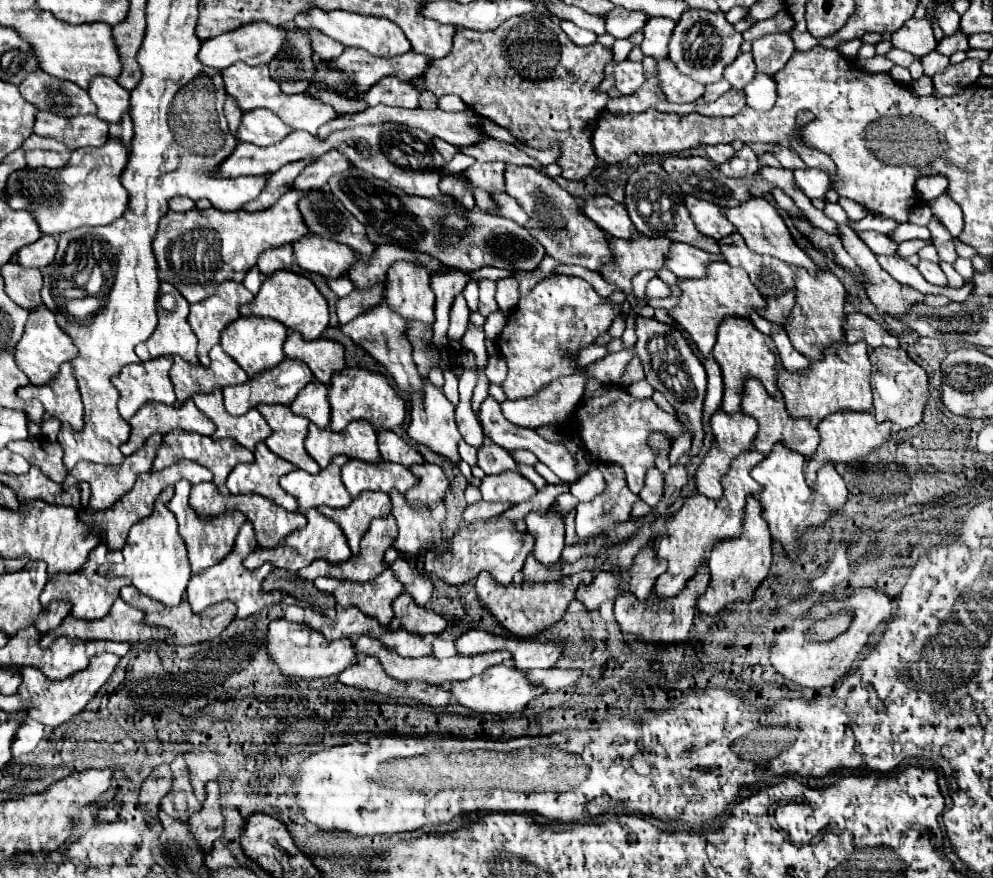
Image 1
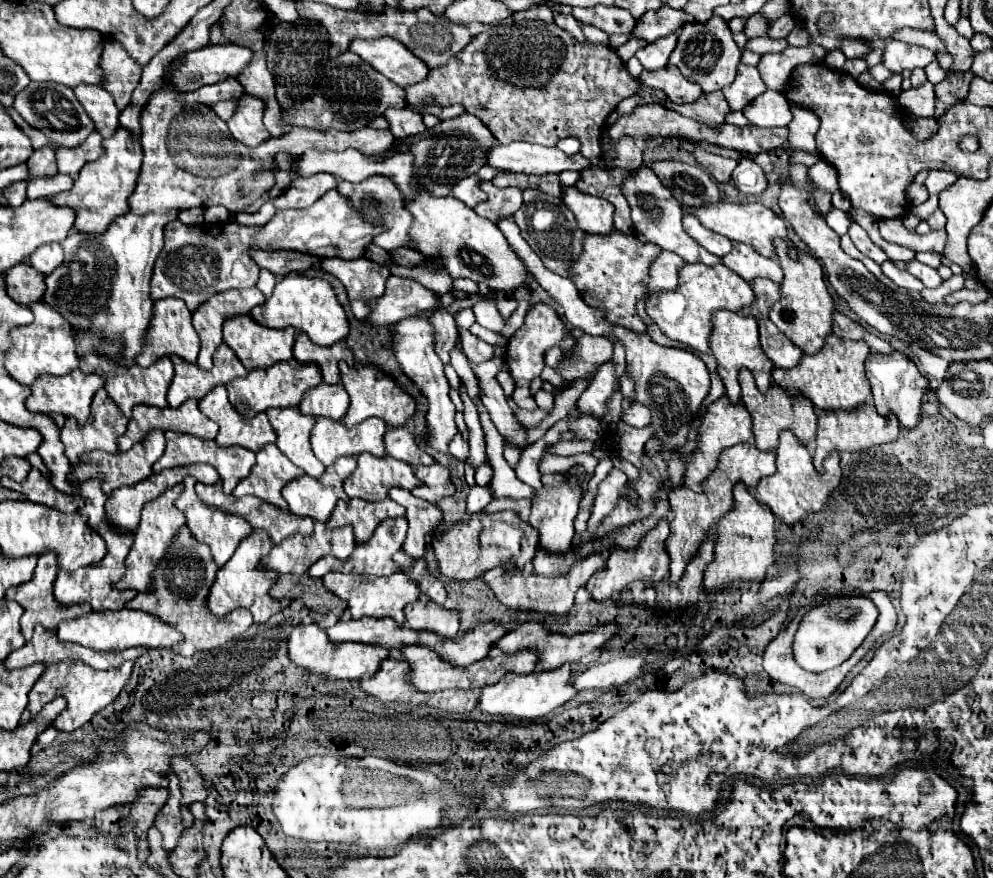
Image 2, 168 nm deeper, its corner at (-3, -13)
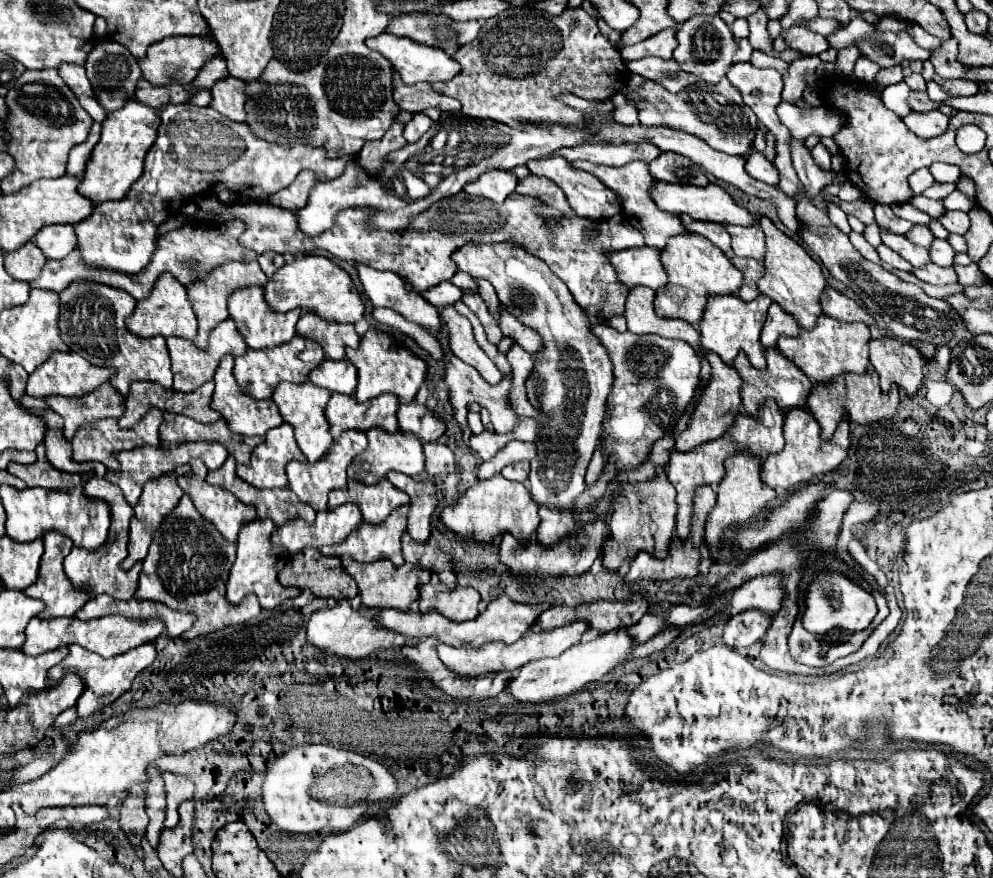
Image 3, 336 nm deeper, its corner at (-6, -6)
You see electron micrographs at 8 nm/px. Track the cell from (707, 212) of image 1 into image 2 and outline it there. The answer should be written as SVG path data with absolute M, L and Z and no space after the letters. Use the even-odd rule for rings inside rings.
M686 214L682 222L684 222L684 230L686 230L700 246L704 246L708 252L716 254L718 258L726 256L726 254L732 250L732 242L730 242L728 238L724 238L724 236L720 236L720 234L708 230L708 228L704 228L692 214Z

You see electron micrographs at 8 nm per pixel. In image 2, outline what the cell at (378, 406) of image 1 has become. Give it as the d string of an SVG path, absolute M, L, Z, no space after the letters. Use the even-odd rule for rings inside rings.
M341 360L339 371L342 376L342 384L344 384L346 392L350 394L350 408L342 420L346 426L354 426L370 416L384 420L388 426L402 426L402 424L406 424L408 418L414 416L414 410L416 410L414 398L408 396L402 388L398 388L396 382L386 372L382 372L376 364L356 362L354 366L348 366L344 360Z

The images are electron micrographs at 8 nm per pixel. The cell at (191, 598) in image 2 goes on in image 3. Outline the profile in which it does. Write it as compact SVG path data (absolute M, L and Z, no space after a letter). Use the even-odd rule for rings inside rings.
M183 495L179 507L175 507L175 511L171 511L171 515L167 515L167 519L163 521L163 527L155 531L149 555L143 561L139 589L135 591L135 597L161 601L171 609L193 613L197 619L185 635L187 641L209 635L213 631L221 631L229 625L245 623L247 619L257 617L261 607L255 599L243 601L239 605L227 603L225 581L233 561L235 561L235 543L227 543L219 535L219 531L211 527L211 523L203 521L195 511L191 499Z

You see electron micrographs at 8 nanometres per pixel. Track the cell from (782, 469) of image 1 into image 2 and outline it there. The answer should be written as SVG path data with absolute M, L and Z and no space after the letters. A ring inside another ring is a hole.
M790 430L780 432L780 444L776 448L776 454L778 454L776 474L762 478L756 484L754 496L758 502L770 506L774 516L778 516L782 522L792 526L792 524L820 512L820 508L828 502L828 496L832 494L832 490L840 484L840 476L842 476L840 454L830 454L824 460L824 470L818 472L812 464L812 456L810 456L808 448L804 448L804 444Z

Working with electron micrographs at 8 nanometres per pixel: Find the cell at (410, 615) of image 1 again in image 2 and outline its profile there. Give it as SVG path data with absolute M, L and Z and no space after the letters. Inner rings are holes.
M426 596L406 606L406 622L412 630L430 630L442 638L454 638L460 630L458 610L442 608Z

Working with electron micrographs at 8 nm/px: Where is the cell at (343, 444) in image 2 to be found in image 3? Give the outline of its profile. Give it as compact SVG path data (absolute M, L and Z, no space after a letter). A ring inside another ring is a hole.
M331 395L325 407L325 417L335 441L345 431L367 433L373 427L379 427L387 433L397 433L397 407L399 403L395 403L395 395L379 395L379 399L371 399L367 407L359 407L359 403L355 403L355 399L349 395Z

